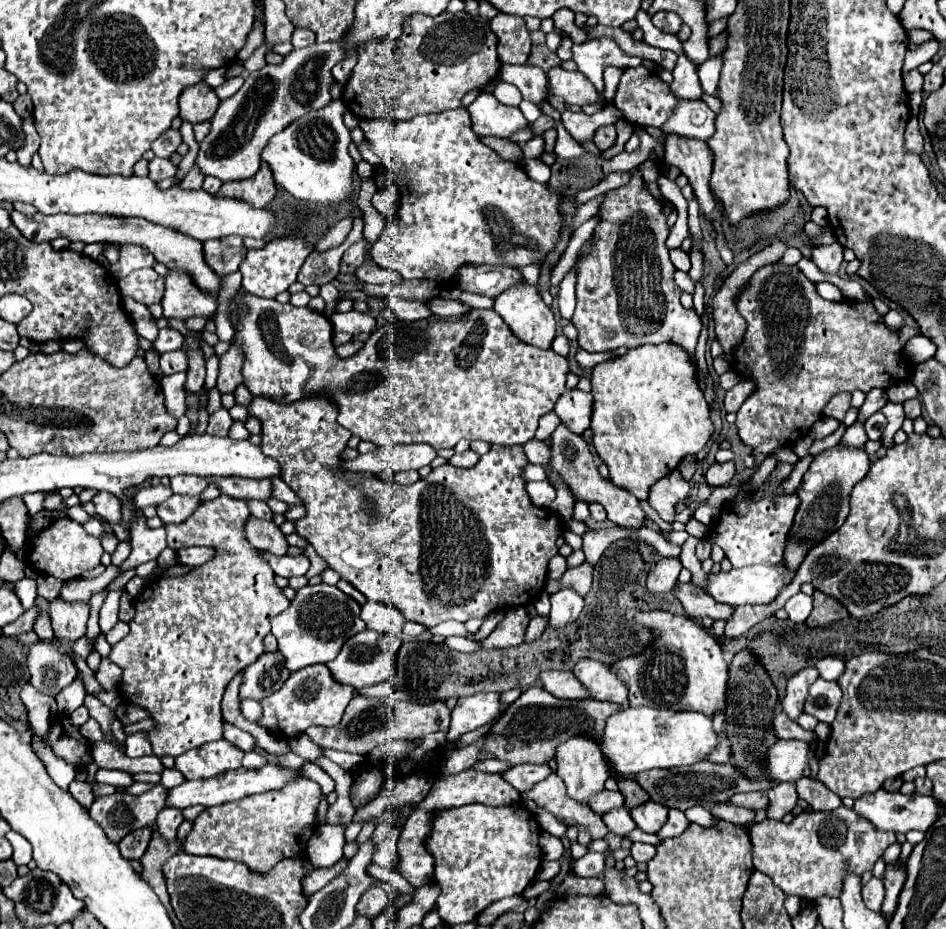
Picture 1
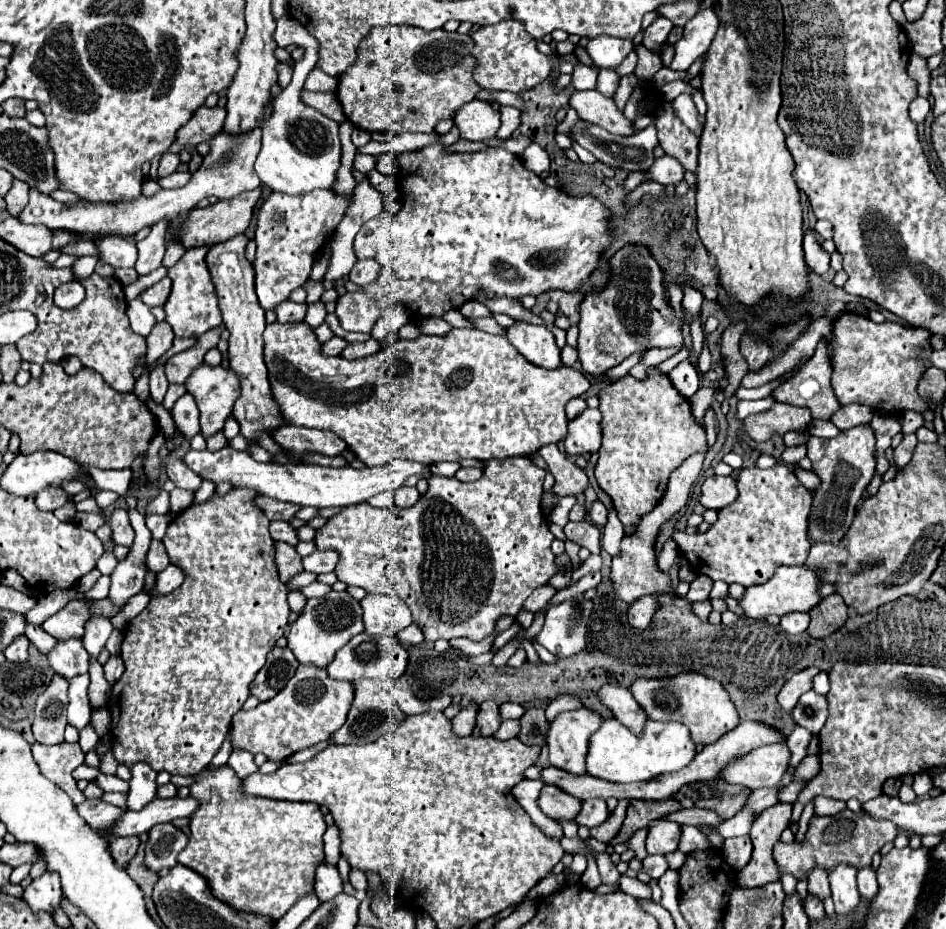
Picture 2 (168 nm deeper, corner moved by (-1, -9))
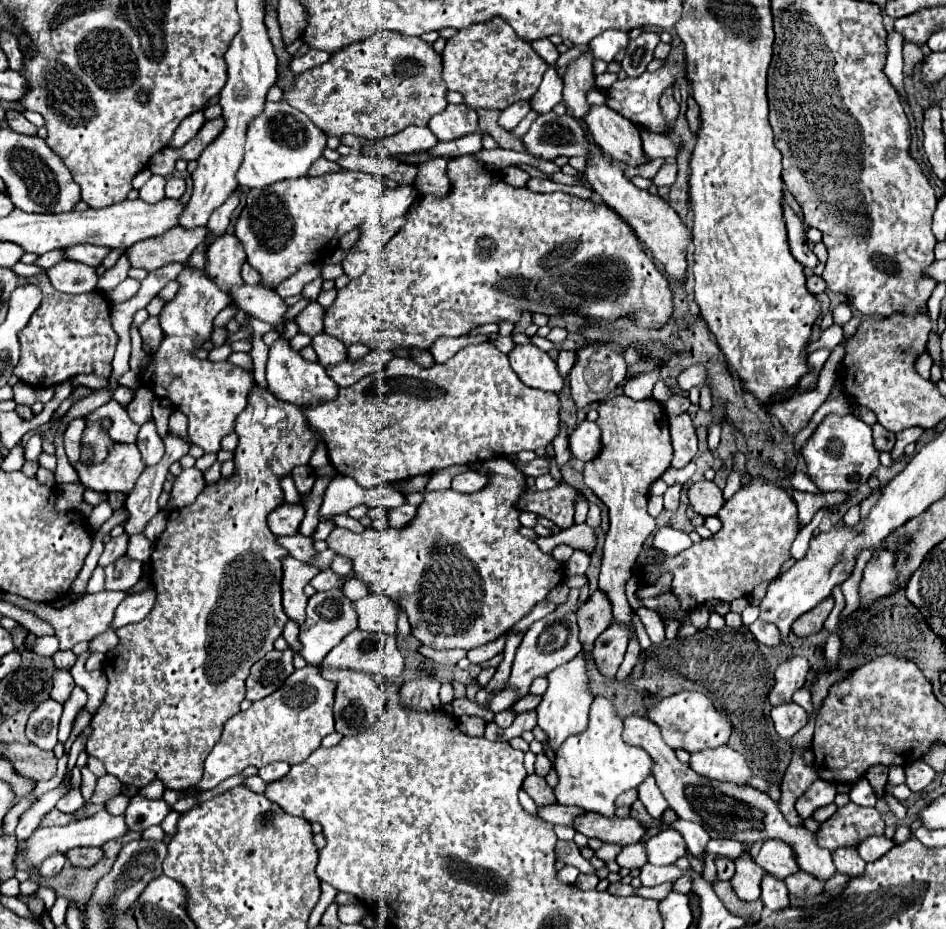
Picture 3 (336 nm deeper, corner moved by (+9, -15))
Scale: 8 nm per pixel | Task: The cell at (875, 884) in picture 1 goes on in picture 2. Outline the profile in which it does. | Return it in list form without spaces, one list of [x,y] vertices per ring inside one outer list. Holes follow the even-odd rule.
[[[870,867],[858,871],[858,891],[860,891],[862,899],[864,899],[868,905],[870,905],[870,901],[874,901],[874,897],[878,895],[876,873],[874,873]]]

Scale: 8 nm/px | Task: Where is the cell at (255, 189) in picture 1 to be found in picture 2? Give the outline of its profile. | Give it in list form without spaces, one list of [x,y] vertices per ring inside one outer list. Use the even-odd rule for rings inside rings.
[[[262,185],[254,191],[246,191],[240,197],[232,197],[232,199],[220,199],[214,205],[208,205],[204,209],[192,209],[190,215],[186,217],[186,223],[180,227],[178,231],[178,239],[184,243],[184,247],[196,247],[196,245],[214,245],[226,239],[232,239],[234,235],[240,235],[248,229],[252,215],[254,215],[254,207],[260,201],[262,195]]]

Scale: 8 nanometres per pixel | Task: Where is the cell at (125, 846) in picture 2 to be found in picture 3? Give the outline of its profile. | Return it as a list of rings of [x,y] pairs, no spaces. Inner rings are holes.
[[[88,847],[88,849],[72,849],[68,851],[66,859],[70,861],[70,865],[76,867],[92,867],[94,863],[98,863],[102,857],[102,849],[100,847]]]

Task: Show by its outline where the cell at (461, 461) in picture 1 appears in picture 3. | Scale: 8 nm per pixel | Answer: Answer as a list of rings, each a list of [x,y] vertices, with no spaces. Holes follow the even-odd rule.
[[[466,471],[466,473],[452,477],[452,489],[460,491],[460,493],[476,493],[476,491],[484,489],[486,483],[488,483],[488,477],[476,473],[476,471]]]

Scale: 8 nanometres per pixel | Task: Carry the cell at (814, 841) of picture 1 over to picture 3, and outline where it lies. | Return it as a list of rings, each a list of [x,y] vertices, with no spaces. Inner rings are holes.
[[[848,803],[844,807],[838,807],[838,811],[820,825],[816,841],[820,847],[834,851],[838,847],[856,847],[862,839],[882,833],[884,819],[874,807]]]

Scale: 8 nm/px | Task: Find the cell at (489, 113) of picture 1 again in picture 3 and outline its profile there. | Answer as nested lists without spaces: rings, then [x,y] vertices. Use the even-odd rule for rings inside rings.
[[[448,105],[442,113],[434,115],[428,121],[428,129],[440,141],[460,139],[478,129],[478,115],[474,109],[470,109],[466,105]]]

